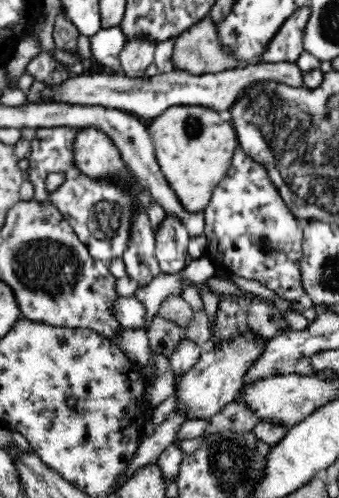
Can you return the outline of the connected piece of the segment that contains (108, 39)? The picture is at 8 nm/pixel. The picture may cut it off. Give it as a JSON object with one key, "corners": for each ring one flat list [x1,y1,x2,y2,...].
{"corners":[[120,25,111,28,101,28,97,34,89,37,91,41,91,54,98,62,109,65,120,74,119,53,126,43,125,36]]}

